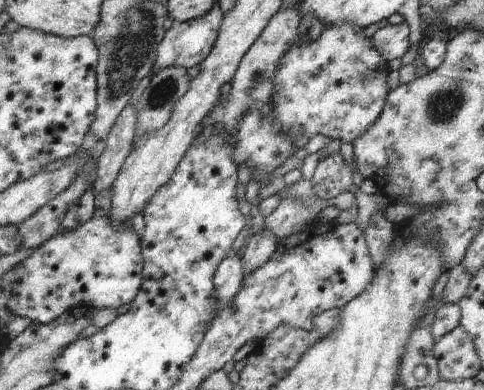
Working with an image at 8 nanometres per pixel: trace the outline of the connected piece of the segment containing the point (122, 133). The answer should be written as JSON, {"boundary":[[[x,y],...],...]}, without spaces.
{"boundary":[[[127,106],[119,115],[118,122],[112,127],[106,139],[105,151],[97,158],[98,171],[93,181],[95,193],[109,189],[111,191],[121,168],[134,148],[136,132],[136,108]]]}

